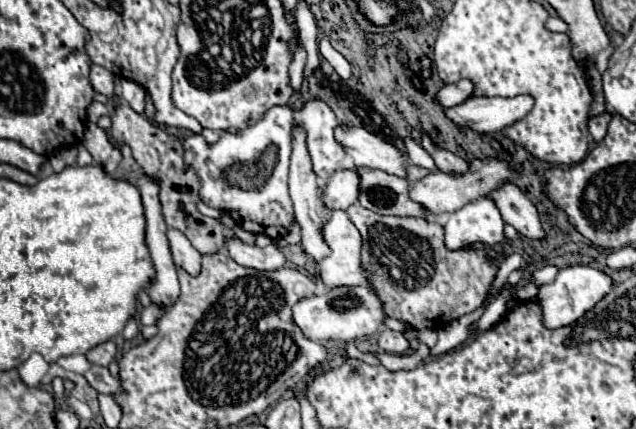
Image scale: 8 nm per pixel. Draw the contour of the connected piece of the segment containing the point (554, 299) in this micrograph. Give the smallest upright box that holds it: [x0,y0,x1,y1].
[538,266,612,328]

